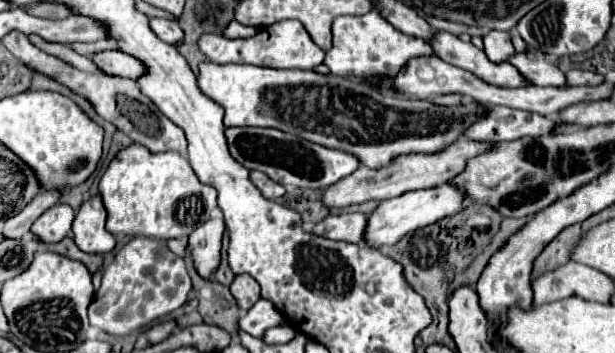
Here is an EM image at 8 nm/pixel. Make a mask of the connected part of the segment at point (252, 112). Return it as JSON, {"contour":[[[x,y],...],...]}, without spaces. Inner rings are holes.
{"contour":[[[202,62],[200,76],[198,76],[200,90],[212,98],[216,104],[224,108],[224,126],[266,126],[278,128],[290,134],[296,134],[308,142],[316,142],[320,146],[344,150],[354,154],[362,166],[380,170],[394,162],[394,158],[402,154],[438,154],[446,150],[452,142],[466,134],[466,130],[476,122],[482,120],[486,114],[484,104],[468,102],[458,106],[440,106],[430,100],[416,100],[416,98],[400,98],[398,94],[384,94],[372,86],[366,86],[356,80],[340,78],[334,74],[318,74],[312,70],[278,70],[278,68],[262,68],[262,66],[248,66],[248,64],[214,64]],[[266,92],[272,92],[272,106],[266,100]]]}

